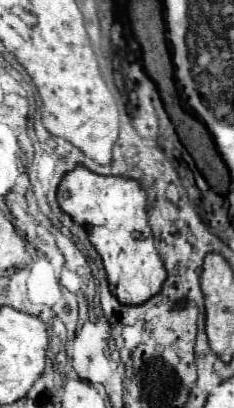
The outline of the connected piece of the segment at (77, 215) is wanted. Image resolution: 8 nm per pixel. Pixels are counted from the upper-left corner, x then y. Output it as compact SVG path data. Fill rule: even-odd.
M76 167L66 173L58 187L58 203L64 213L68 213L74 223L82 225L102 257L110 291L124 305L144 305L150 297L162 291L166 281L164 263L154 247L154 237L148 227L146 215L146 193L134 179L124 177L104 177L88 171L86 167ZM134 233L146 235L144 241L134 239Z

